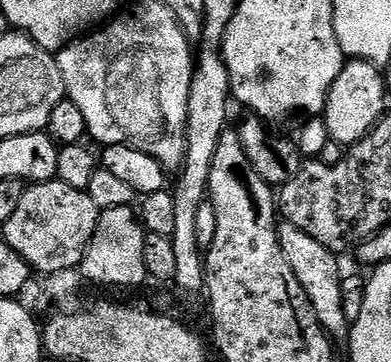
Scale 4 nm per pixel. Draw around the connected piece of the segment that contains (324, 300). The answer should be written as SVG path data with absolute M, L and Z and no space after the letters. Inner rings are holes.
M285 223L279 224L278 242L284 251L284 259L288 259L288 267L292 267L292 275L300 279L300 287L304 287L304 295L308 295L308 303L312 303L312 311L323 331L335 342L345 342L350 336L352 323L344 315L344 301L340 299L344 270L338 266L339 254L324 247L324 243L316 243L312 235L304 235L300 227Z

